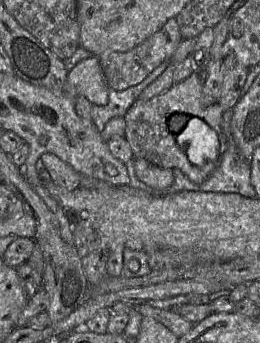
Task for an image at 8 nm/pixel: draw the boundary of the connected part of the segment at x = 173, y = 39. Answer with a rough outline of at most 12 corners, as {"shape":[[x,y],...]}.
{"shape":[[173,17],[133,49],[104,52],[109,88],[142,82],[182,40]]}

